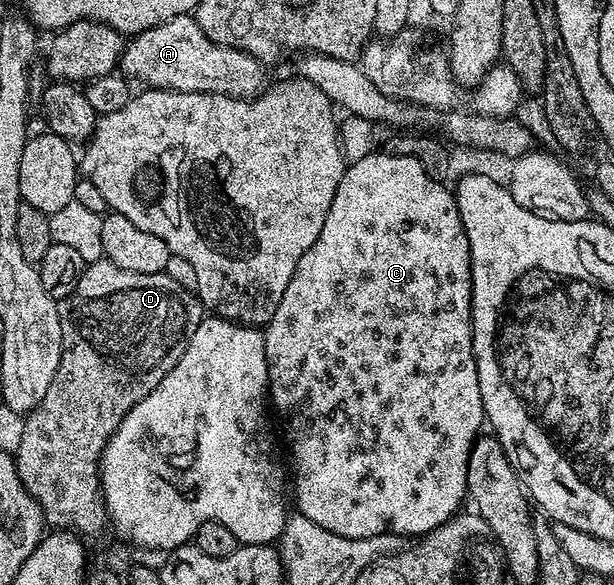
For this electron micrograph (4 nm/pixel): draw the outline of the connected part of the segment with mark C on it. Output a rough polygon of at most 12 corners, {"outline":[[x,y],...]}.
{"outline":[[350,164],[263,340],[298,514],[422,537],[485,416],[452,188]]}

